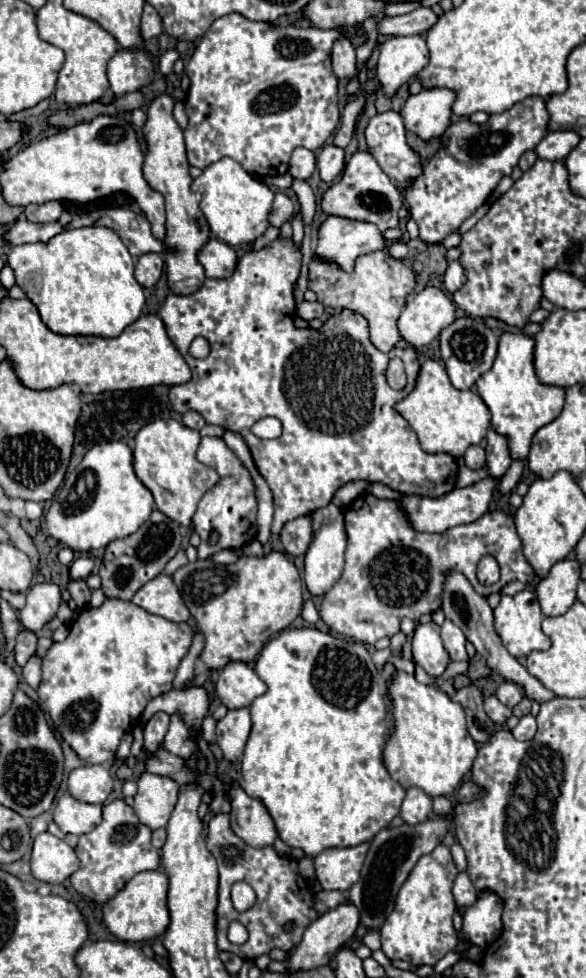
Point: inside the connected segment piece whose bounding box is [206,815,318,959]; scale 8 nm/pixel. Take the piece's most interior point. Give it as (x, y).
(283, 897)

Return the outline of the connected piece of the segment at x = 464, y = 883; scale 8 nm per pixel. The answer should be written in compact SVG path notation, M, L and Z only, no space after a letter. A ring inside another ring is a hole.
M458 873L456 881L454 881L454 887L452 887L452 895L454 895L454 901L456 901L456 909L458 913L462 915L476 899L478 899L478 891L474 889L468 873Z

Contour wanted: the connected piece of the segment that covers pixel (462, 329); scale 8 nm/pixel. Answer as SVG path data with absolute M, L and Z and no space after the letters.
M460 317L440 331L440 355L446 365L448 377L456 389L470 389L476 379L492 367L492 361L496 359L496 347L498 337L484 325L482 319Z

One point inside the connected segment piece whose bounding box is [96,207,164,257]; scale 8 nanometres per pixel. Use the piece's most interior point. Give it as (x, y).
(133, 229)

